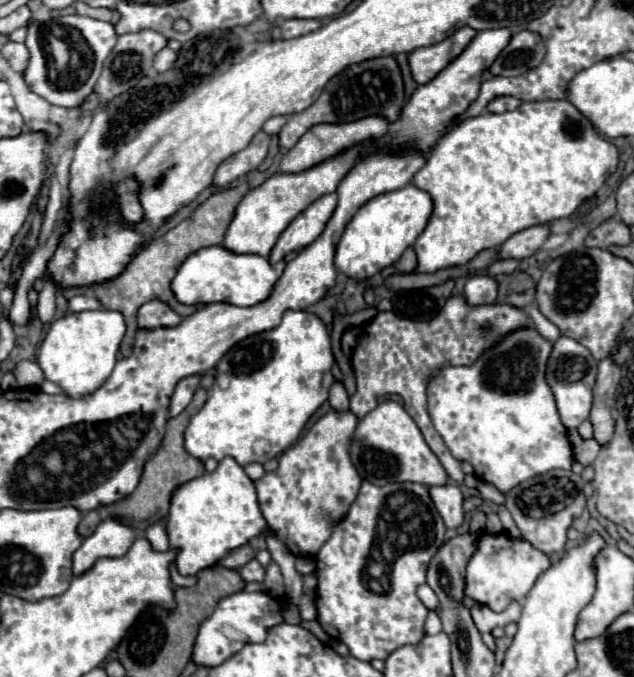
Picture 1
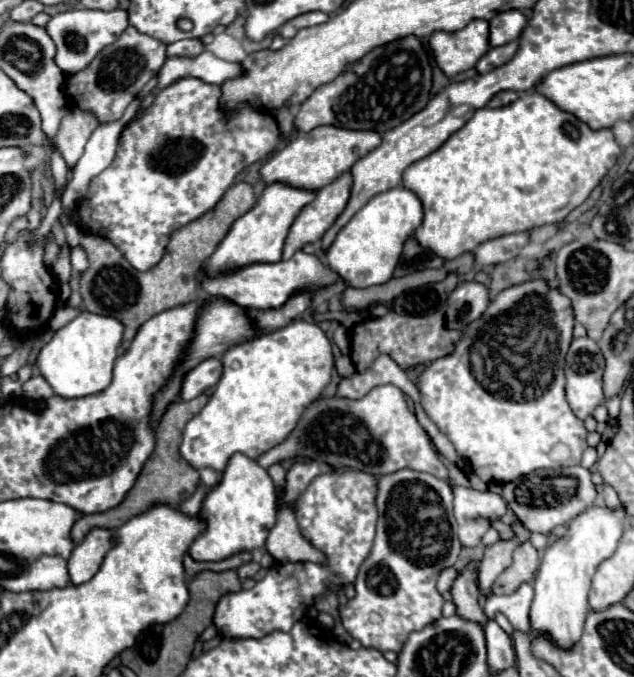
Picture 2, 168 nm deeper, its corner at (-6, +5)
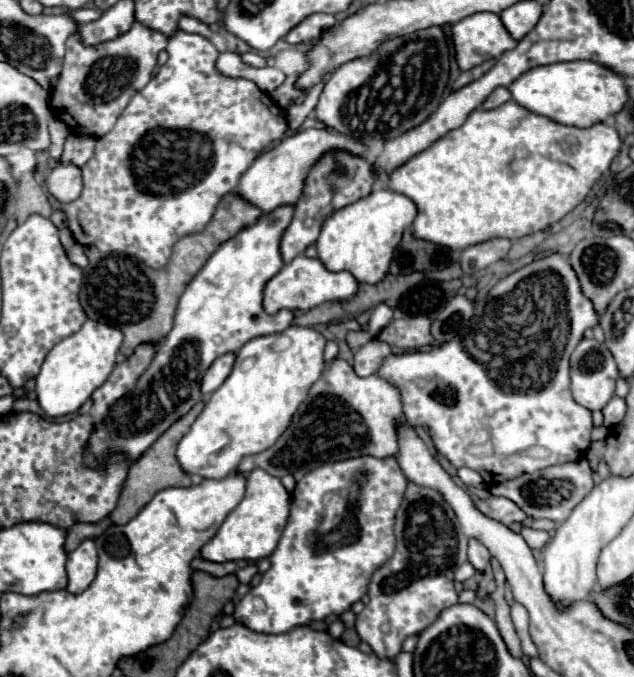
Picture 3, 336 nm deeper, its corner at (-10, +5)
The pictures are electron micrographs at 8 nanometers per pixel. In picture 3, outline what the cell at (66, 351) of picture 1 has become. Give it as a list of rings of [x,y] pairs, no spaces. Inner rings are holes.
[[[86,319],[78,333],[62,339],[44,359],[36,377],[36,399],[50,417],[60,417],[78,411],[90,395],[110,377],[116,355],[122,345],[122,333],[116,327]]]

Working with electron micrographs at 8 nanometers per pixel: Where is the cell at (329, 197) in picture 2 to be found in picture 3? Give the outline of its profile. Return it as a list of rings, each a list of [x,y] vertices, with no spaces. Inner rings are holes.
[[[330,151],[326,153],[308,173],[306,177],[306,185],[304,185],[304,193],[298,199],[298,203],[294,205],[294,217],[288,225],[288,229],[284,231],[282,243],[280,243],[280,251],[282,251],[282,259],[284,263],[290,263],[294,257],[302,255],[306,251],[308,245],[316,243],[322,223],[336,211],[340,211],[346,205],[356,203],[358,199],[364,199],[370,195],[374,185],[374,171],[372,165],[366,159],[354,157],[346,151]]]

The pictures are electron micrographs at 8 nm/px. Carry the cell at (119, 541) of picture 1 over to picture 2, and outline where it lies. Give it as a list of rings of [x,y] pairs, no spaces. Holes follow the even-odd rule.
[[[92,529],[82,543],[78,543],[68,559],[72,585],[90,581],[102,565],[106,551],[112,547],[112,533],[108,529]]]

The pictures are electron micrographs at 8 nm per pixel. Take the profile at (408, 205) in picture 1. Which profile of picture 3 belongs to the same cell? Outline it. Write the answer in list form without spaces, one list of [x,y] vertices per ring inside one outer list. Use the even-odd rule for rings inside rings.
[[[380,189],[368,197],[336,211],[322,225],[322,233],[316,241],[318,259],[330,271],[348,271],[358,283],[378,283],[388,275],[394,249],[398,247],[402,233],[416,219],[416,205],[412,199],[390,189]]]

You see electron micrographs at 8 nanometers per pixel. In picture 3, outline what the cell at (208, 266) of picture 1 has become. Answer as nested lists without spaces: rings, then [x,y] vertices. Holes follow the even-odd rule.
[[[306,255],[296,257],[292,263],[284,265],[264,287],[264,311],[274,315],[280,309],[300,309],[308,311],[324,301],[342,301],[354,297],[358,281],[348,271],[328,271],[320,259],[312,259]]]

